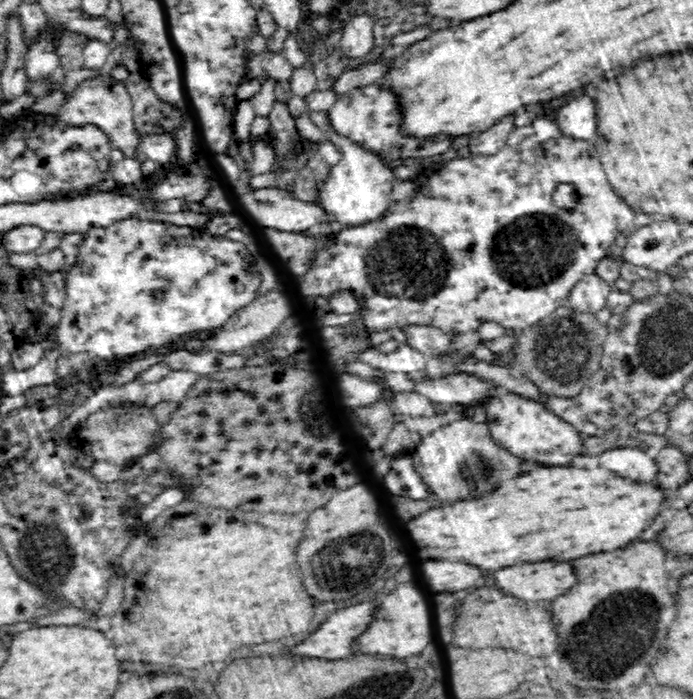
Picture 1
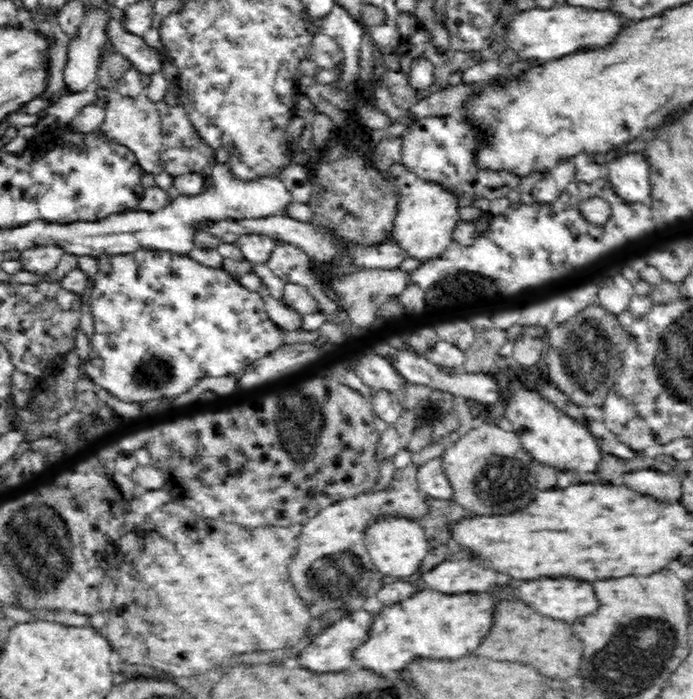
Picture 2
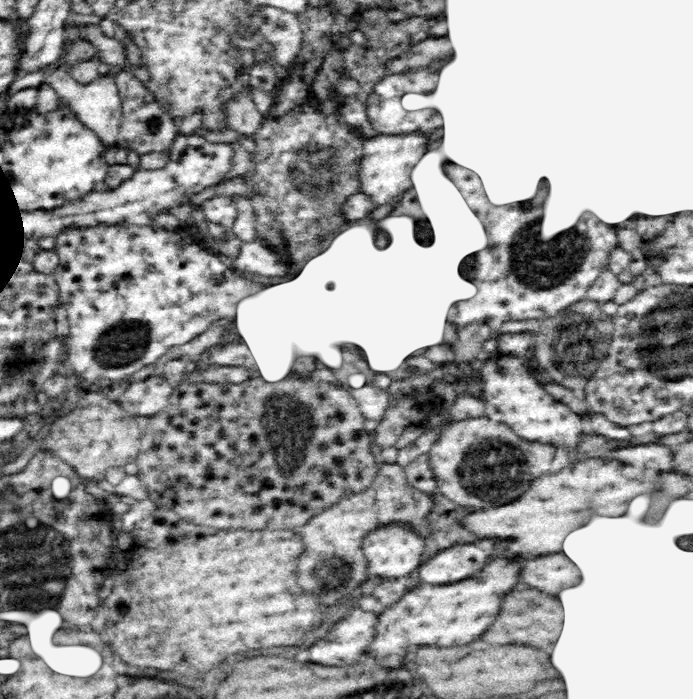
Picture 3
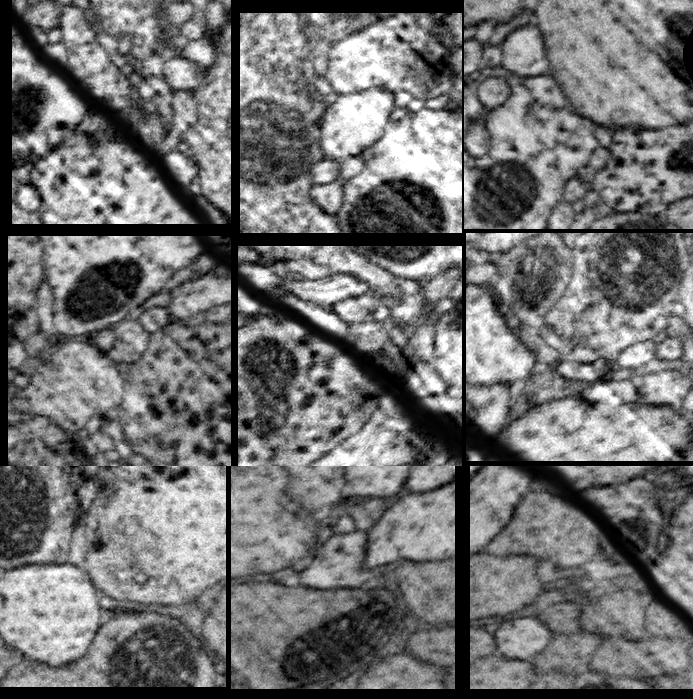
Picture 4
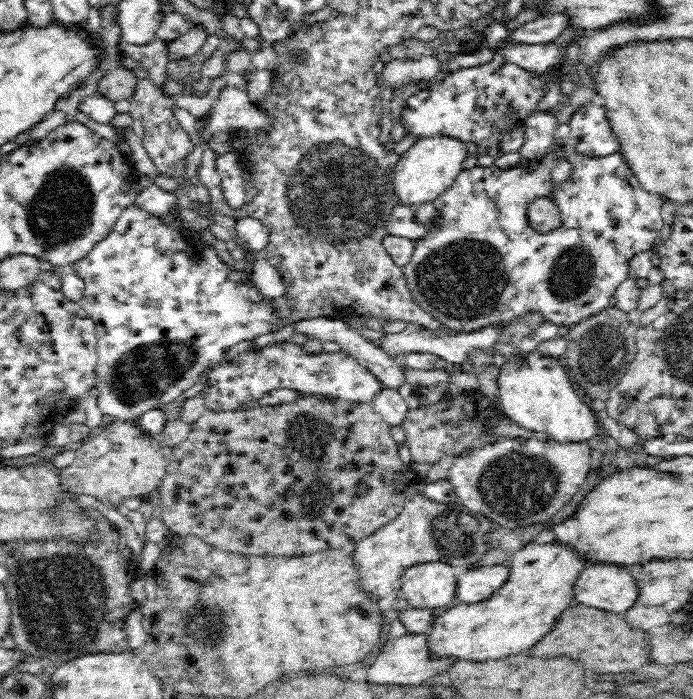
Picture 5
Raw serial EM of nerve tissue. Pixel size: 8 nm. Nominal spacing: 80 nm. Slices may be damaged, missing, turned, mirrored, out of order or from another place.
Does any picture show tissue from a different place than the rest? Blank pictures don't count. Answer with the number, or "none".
none

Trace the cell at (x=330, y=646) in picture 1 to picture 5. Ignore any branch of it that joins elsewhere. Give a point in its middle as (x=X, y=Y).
(x=403, y=661)

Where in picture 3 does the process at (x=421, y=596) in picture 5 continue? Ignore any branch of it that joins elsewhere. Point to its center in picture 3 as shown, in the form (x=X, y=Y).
(x=393, y=550)

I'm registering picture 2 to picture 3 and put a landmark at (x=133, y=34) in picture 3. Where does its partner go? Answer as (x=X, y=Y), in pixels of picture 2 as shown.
(x=179, y=54)

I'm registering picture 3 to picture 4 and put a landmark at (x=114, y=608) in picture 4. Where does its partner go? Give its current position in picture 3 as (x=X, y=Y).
(x=136, y=674)

